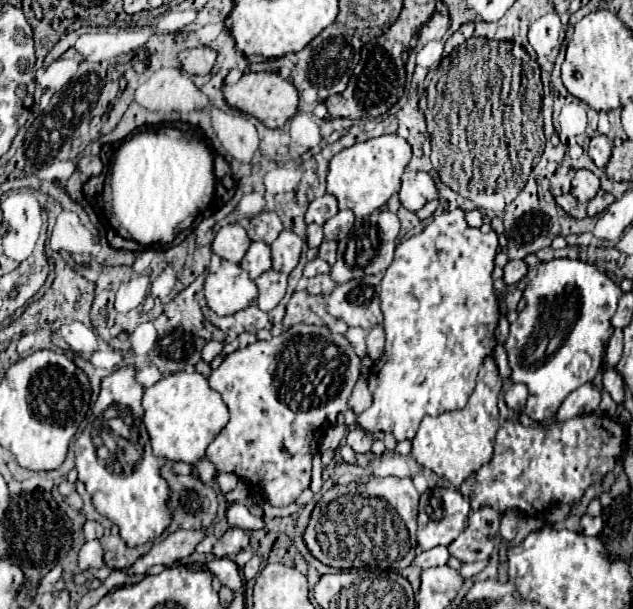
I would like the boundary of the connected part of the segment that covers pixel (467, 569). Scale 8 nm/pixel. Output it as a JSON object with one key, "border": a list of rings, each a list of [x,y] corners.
{"border":[[[487,562],[464,563],[458,569],[458,572],[464,579],[470,578],[478,574],[486,564]]]}

